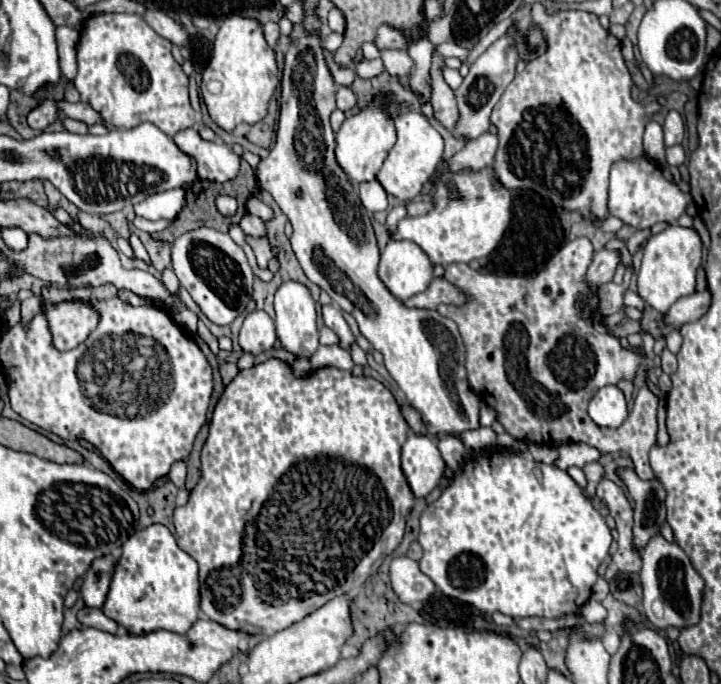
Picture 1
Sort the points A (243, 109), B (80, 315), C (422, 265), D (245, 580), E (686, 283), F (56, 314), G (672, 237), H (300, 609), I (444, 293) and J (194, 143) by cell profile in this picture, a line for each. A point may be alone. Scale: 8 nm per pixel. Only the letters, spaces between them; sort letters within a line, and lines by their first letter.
A
B F
C
D H
E G
I
J

